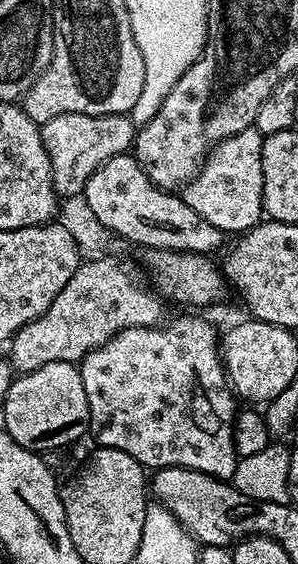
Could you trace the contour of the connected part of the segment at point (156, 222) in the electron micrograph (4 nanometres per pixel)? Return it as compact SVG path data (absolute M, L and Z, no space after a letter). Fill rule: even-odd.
M131 152L119 153L114 155L114 159L102 163L102 167L98 167L94 175L90 175L83 195L87 203L90 203L90 208L102 227L117 238L118 236L125 237L126 240L133 241L136 245L144 245L145 250L172 249L174 252L212 255L215 249L225 248L226 235L223 231L214 227L214 223L206 223L206 219L202 219L202 215L194 211L194 207L184 202L183 196L167 189L159 189L146 175L146 171Z

